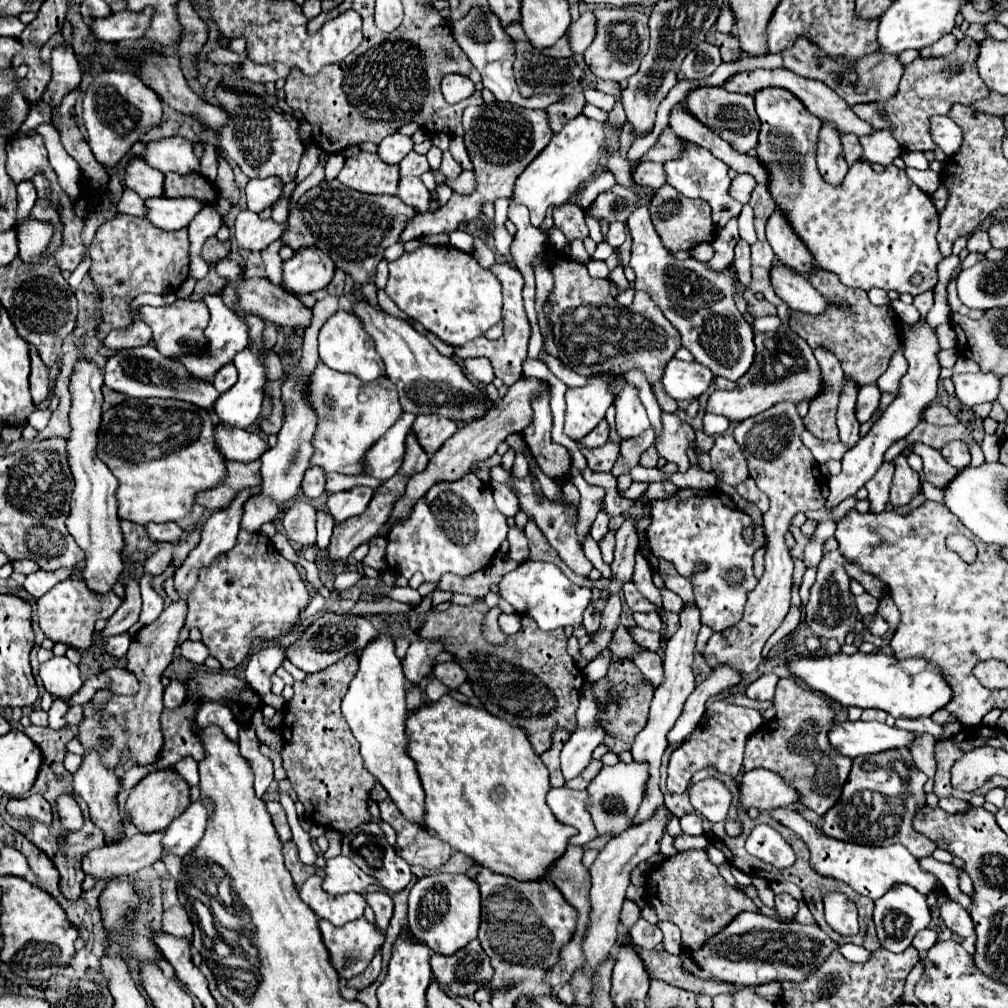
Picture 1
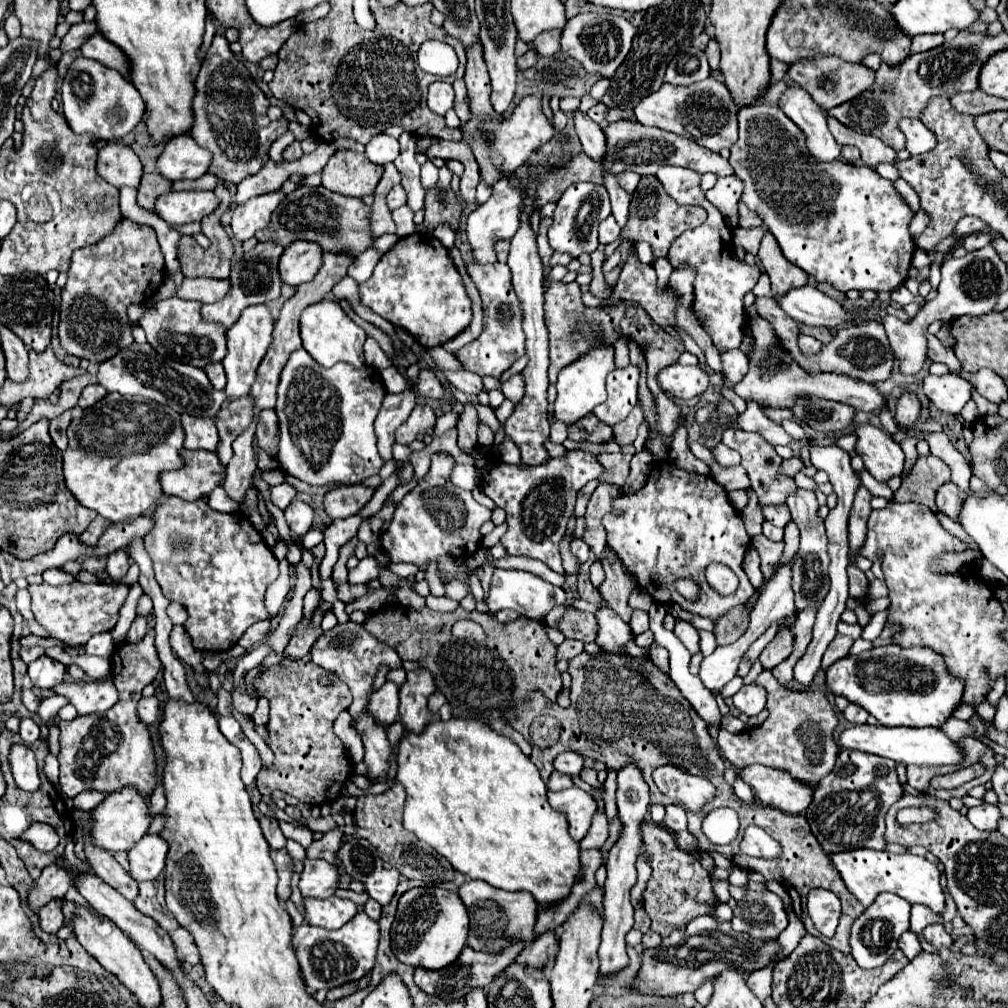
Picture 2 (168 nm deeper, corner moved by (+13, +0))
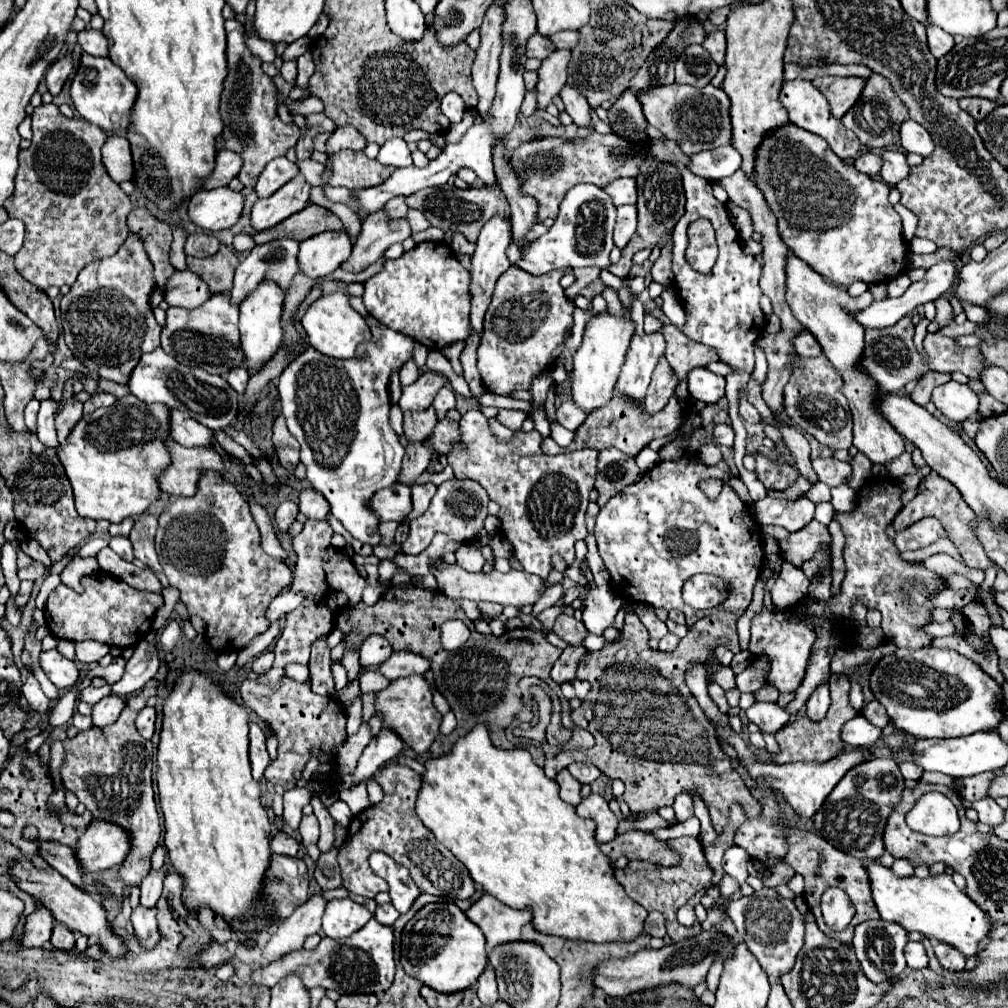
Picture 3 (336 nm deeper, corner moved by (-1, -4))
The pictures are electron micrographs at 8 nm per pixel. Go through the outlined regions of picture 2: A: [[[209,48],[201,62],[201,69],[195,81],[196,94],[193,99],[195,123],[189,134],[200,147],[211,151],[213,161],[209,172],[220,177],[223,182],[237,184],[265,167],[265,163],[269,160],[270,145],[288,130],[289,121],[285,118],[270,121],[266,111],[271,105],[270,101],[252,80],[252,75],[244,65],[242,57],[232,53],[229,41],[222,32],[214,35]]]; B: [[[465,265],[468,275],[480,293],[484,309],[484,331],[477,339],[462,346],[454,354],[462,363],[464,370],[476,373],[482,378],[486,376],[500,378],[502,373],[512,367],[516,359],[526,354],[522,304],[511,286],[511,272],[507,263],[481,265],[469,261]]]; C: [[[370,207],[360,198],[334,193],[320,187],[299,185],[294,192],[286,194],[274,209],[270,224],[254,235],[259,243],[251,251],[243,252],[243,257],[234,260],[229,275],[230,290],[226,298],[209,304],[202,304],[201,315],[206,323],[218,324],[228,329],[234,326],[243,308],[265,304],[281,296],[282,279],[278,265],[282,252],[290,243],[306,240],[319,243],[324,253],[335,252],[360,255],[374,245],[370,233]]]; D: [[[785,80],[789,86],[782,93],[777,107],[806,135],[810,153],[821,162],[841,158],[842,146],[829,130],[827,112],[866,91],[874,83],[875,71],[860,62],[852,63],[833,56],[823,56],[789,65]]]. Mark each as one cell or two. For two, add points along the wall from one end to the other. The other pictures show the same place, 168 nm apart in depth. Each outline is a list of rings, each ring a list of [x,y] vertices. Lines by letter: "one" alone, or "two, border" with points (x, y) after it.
A: one
B: one
C: two, border (259, 242), (277, 242), (284, 248)
D: two, border (789, 83), (796, 83), (801, 86), (826, 112)

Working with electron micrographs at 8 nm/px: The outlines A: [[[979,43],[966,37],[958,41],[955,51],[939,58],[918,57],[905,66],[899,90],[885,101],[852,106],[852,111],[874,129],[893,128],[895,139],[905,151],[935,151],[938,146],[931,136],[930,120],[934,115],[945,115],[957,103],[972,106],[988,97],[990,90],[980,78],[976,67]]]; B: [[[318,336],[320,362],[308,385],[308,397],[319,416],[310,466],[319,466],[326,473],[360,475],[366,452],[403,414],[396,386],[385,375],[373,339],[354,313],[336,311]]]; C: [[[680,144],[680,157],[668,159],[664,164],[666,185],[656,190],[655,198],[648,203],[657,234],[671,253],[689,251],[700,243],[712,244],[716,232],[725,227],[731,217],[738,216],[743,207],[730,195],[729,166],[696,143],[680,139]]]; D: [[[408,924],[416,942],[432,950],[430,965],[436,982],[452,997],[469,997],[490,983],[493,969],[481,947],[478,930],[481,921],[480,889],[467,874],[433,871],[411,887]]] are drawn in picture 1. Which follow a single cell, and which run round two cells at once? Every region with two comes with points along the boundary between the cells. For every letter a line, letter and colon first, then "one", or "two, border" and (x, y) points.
A: one
B: two, border (320, 362), (334, 370), (352, 373), (363, 382), (373, 381), (379, 376), (384, 375)
C: two, border (666, 184), (670, 184), (687, 197), (704, 200), (710, 206), (712, 223), (716, 231)
D: two, border (477, 938), (473, 938), (452, 954), (433, 953)

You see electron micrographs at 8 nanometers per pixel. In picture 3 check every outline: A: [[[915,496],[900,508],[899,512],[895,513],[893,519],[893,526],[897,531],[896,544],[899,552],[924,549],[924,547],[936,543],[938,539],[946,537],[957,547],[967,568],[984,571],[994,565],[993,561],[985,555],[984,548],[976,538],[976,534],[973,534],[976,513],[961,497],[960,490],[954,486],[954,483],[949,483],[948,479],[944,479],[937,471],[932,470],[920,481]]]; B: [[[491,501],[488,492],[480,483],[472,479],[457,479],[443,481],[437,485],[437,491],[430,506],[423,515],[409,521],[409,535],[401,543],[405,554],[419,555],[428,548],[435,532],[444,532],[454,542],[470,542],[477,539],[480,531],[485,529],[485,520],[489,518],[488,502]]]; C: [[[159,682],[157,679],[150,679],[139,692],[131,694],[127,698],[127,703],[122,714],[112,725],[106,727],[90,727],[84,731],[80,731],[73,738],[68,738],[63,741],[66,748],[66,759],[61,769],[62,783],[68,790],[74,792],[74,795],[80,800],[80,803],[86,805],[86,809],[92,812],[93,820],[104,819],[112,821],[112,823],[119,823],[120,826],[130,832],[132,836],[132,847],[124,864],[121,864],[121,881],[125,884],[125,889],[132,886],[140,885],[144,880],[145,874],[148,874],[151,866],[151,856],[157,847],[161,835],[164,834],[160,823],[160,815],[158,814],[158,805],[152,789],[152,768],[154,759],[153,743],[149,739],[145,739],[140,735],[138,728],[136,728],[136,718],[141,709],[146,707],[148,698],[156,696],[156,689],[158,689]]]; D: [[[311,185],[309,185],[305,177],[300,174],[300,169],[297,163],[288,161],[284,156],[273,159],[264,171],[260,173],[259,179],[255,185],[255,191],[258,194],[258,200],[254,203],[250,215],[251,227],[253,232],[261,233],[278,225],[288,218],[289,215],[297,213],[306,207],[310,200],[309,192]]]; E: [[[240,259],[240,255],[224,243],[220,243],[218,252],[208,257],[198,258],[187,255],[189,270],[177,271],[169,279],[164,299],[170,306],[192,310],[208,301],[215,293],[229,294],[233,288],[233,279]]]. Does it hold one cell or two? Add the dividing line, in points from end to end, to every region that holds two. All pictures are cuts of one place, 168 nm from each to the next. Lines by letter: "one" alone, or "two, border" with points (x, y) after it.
A: two, border (897, 532), (908, 524), (931, 515), (939, 521), (947, 532), (948, 537)
B: one
C: one
D: two, border (299, 174), (289, 179), (273, 194), (259, 198)
E: two, border (189, 270), (197, 274), (209, 286), (212, 294)

